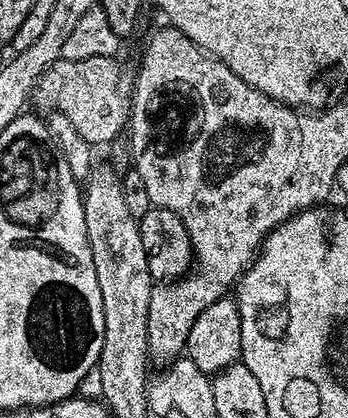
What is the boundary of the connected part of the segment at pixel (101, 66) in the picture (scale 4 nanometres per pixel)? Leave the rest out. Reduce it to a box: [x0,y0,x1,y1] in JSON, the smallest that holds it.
[35,56,131,146]

